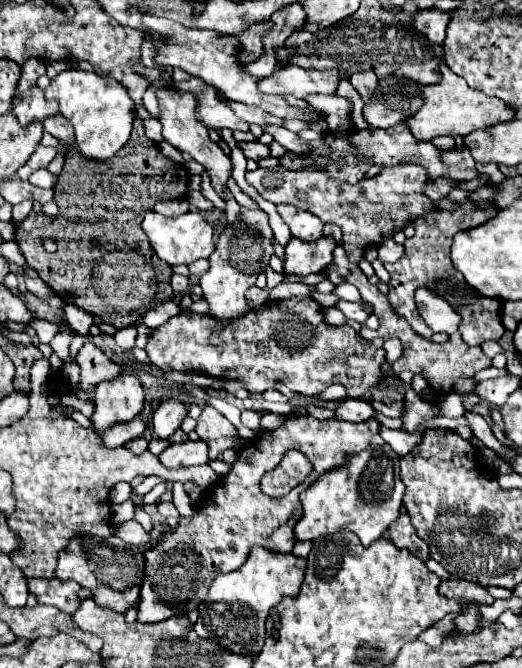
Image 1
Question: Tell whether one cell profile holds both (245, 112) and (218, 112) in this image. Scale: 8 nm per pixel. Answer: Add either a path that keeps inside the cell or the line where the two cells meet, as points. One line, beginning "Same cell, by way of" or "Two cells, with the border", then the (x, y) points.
Two cells, with the border (220, 93), (219, 98), (224, 103), (227, 103), (228, 107), (231, 107), (240, 119), (246, 120), (249, 124)

